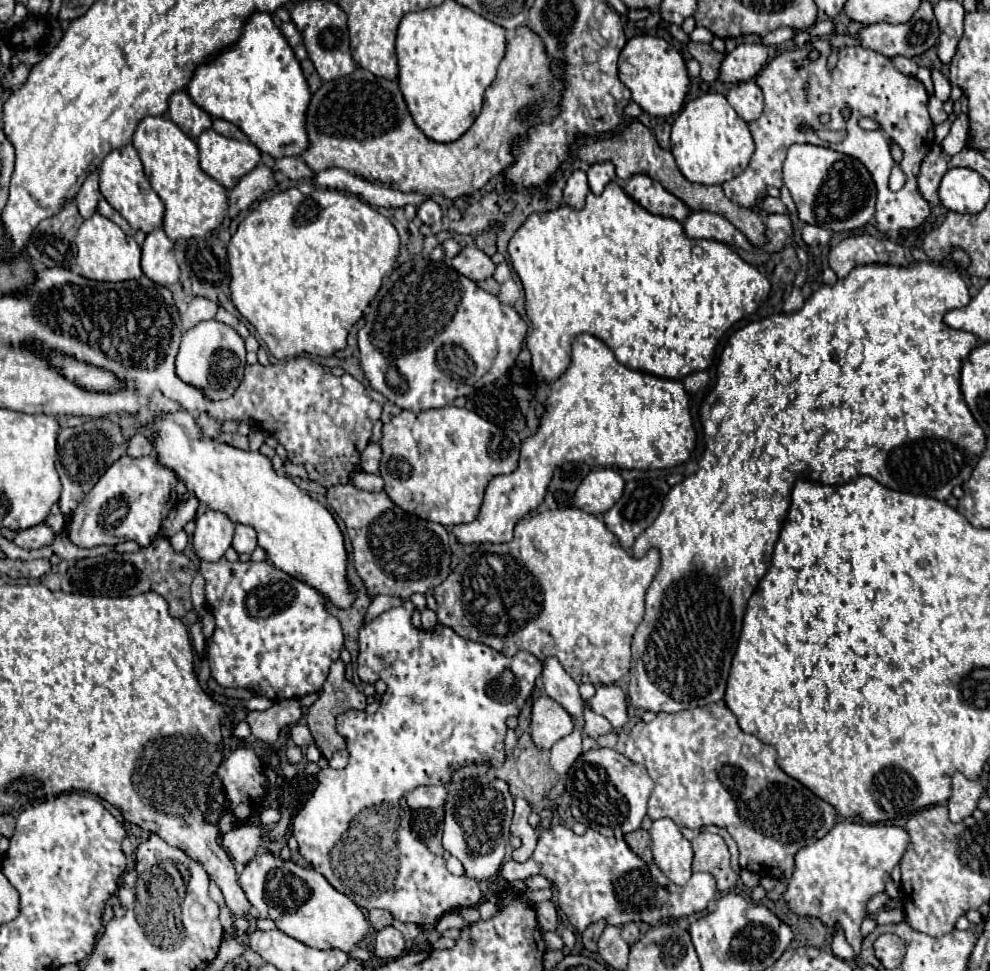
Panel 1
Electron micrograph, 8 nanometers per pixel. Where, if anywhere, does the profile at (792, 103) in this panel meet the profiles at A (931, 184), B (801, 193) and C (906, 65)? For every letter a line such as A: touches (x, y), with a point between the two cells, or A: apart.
A: touches (918, 173)
B: touches (838, 152)
C: touches (899, 70)

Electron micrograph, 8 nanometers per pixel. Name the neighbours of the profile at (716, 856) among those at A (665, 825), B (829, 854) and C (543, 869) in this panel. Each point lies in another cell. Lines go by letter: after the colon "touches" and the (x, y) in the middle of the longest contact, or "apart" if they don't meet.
A: touches (693, 856)
B: apart
C: touches (711, 875)

